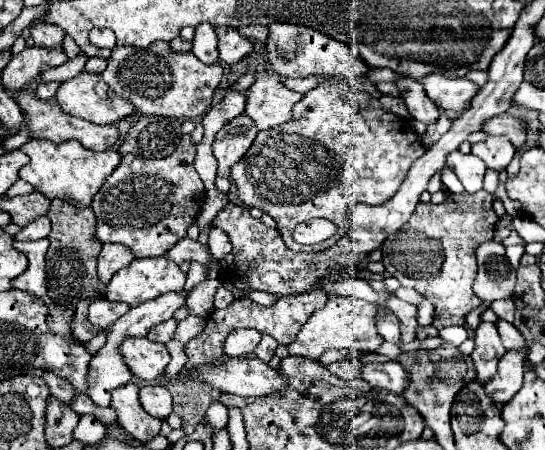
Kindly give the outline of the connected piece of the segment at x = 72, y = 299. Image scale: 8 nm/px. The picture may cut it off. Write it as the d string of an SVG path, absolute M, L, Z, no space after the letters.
M53 200L47 216L51 220L51 232L47 236L51 246L47 250L47 266L45 266L47 294L57 306L73 310L71 332L81 344L85 344L101 332L101 328L91 326L91 322L87 320L87 308L93 300L105 298L105 286L99 282L99 276L95 270L97 256L101 252L101 244L93 240L95 216L91 208L77 208L63 200Z

